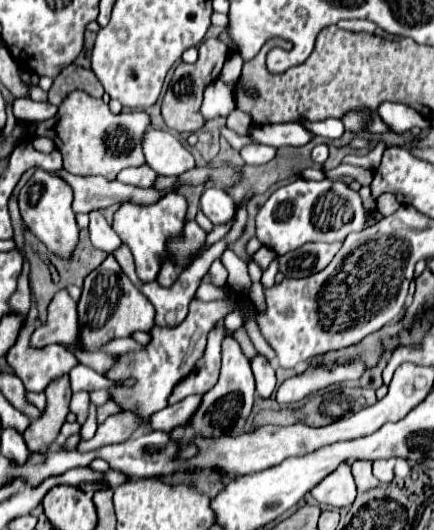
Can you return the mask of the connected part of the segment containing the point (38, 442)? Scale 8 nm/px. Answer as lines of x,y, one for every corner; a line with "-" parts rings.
63,375
53,379
43,393
47,397
47,405
39,417
31,419
29,427
23,433
29,451
43,451
55,443
59,429
69,413
69,399
71,399
69,377

